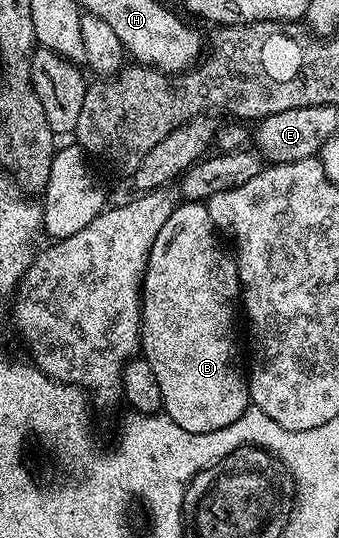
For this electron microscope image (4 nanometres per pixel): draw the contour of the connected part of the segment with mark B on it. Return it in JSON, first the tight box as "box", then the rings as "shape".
{"box":[140,201,251,433],"shape":[[[185,201],[173,208],[171,217],[159,229],[159,237],[151,245],[149,260],[145,266],[145,276],[141,282],[141,349],[140,354],[151,365],[151,373],[155,373],[155,381],[159,381],[159,393],[164,414],[168,415],[179,429],[187,429],[187,433],[211,433],[231,425],[231,421],[239,421],[239,417],[251,406],[249,384],[243,374],[243,367],[237,364],[237,351],[233,348],[233,303],[238,302],[241,282],[237,272],[237,260],[221,248],[222,240],[215,230],[208,206],[201,201]]]}

